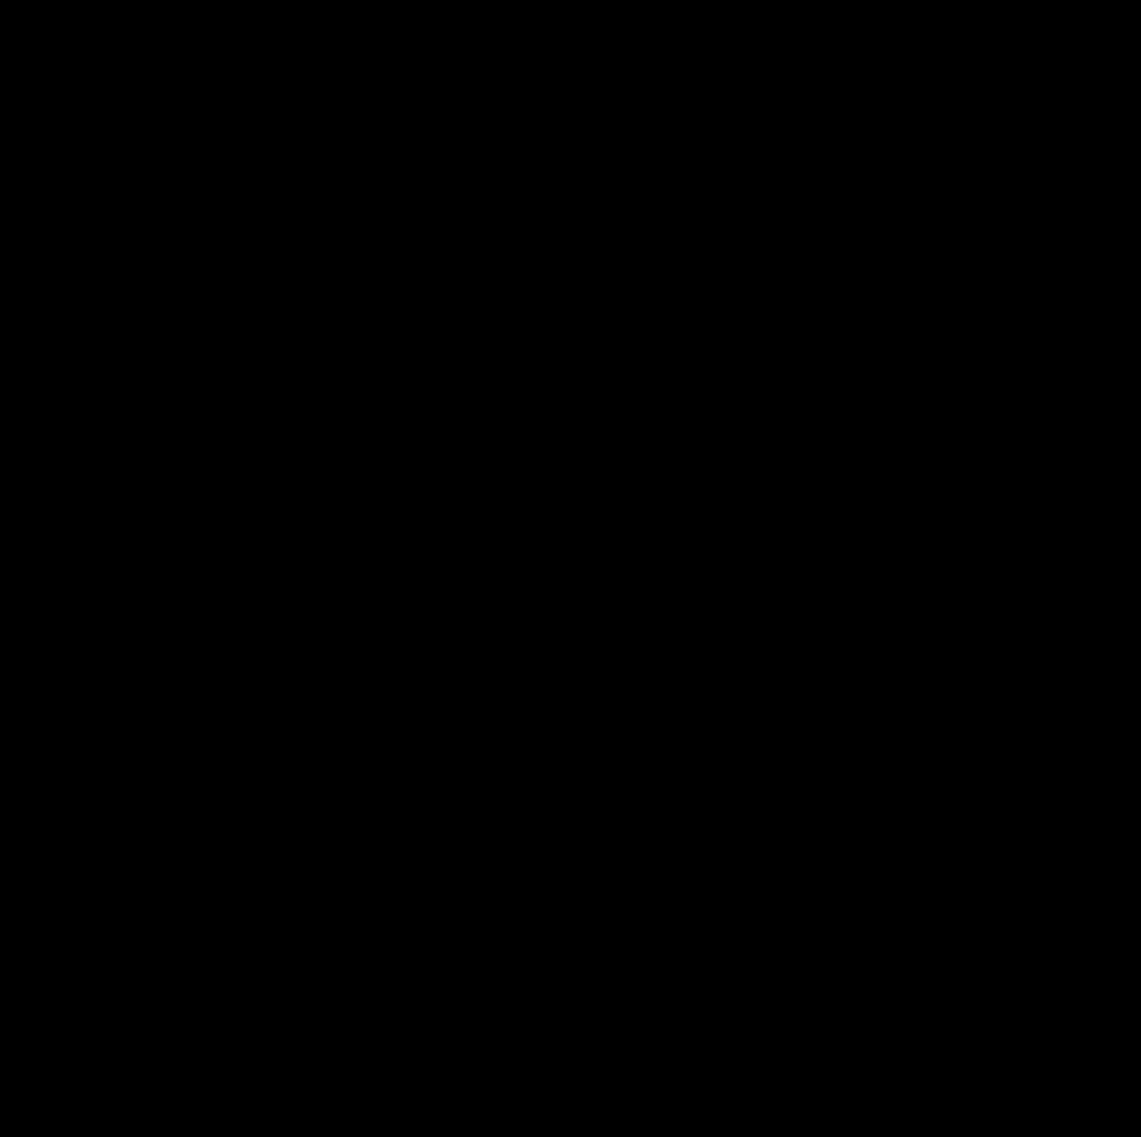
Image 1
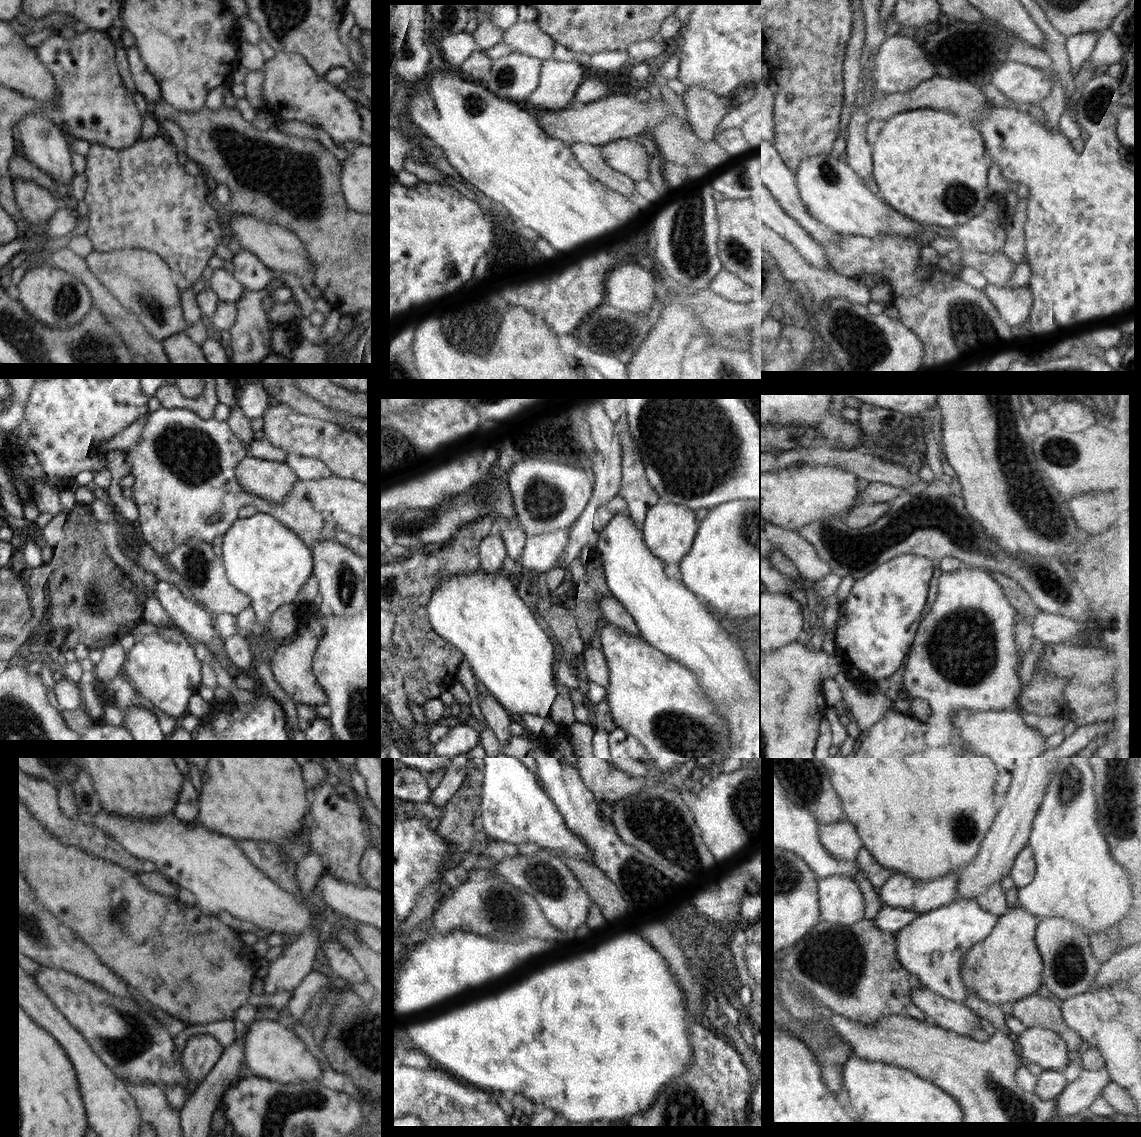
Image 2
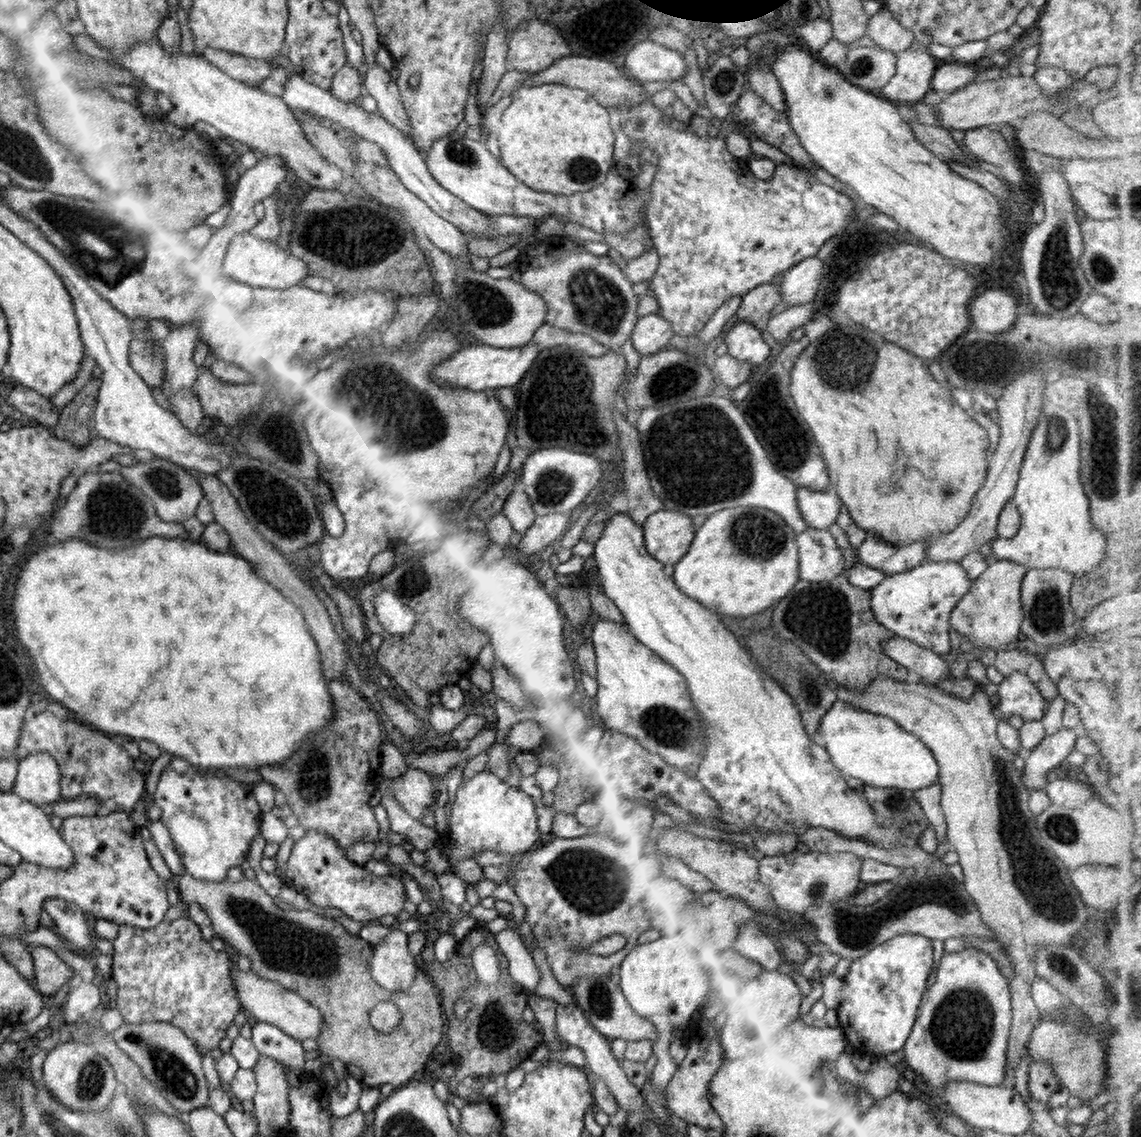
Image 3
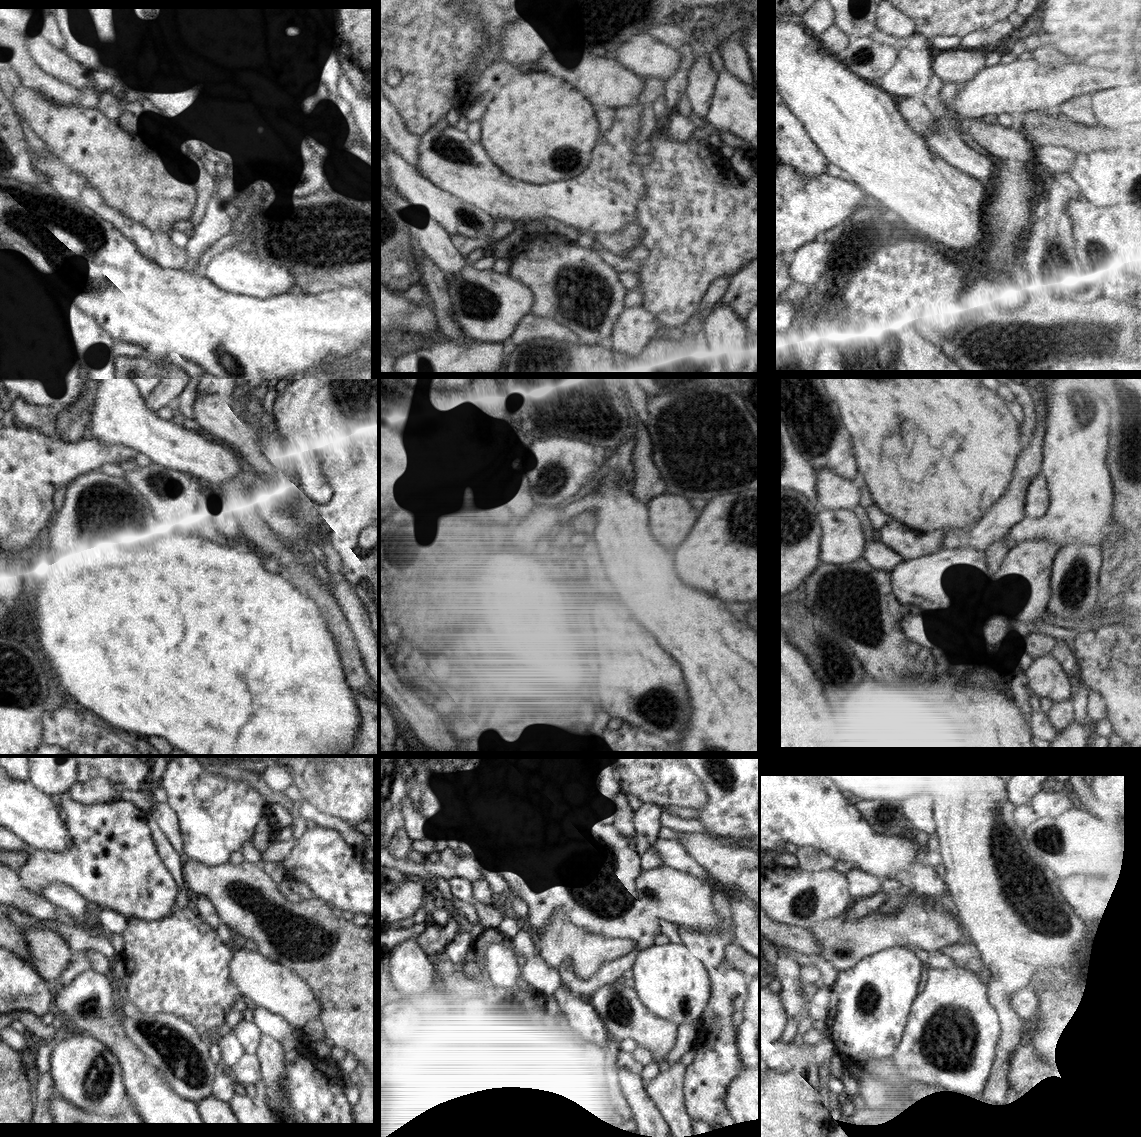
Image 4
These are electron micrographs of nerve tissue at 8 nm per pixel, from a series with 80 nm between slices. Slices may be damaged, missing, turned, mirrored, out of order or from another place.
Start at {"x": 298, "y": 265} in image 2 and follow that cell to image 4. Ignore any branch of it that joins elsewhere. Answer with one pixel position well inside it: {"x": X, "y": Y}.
{"x": 263, "y": 984}

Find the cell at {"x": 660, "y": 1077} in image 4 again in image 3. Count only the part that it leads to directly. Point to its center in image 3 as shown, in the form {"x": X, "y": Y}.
{"x": 659, "y": 981}

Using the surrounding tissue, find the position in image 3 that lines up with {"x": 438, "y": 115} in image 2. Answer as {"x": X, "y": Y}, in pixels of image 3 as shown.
{"x": 791, "y": 104}

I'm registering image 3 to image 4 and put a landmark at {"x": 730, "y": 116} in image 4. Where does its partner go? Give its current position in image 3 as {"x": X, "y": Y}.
{"x": 750, "y": 126}

